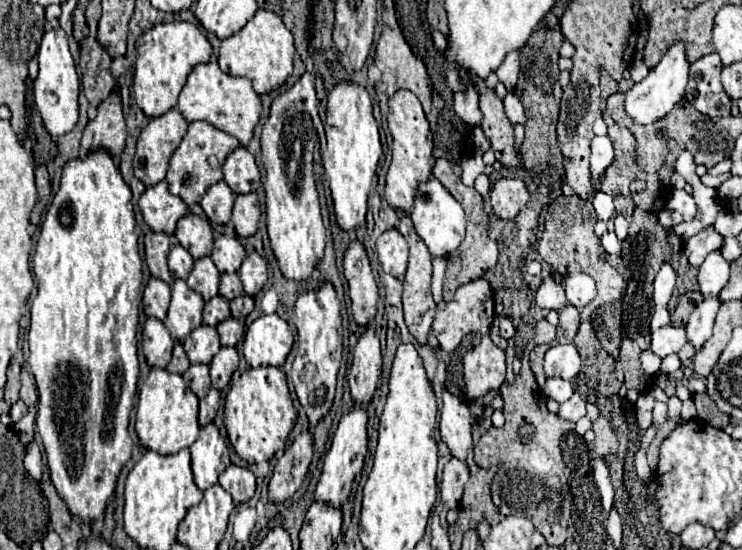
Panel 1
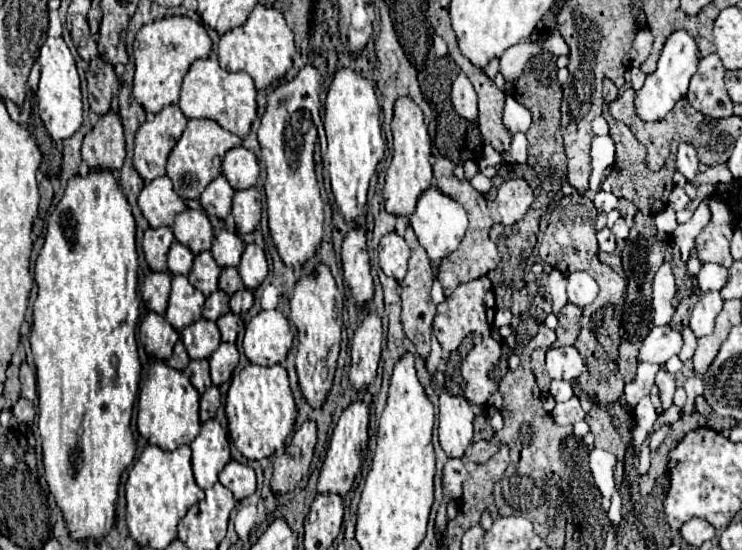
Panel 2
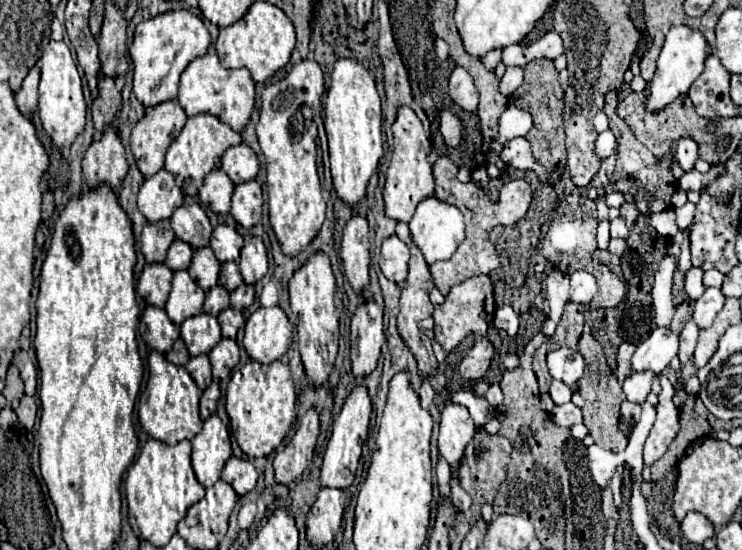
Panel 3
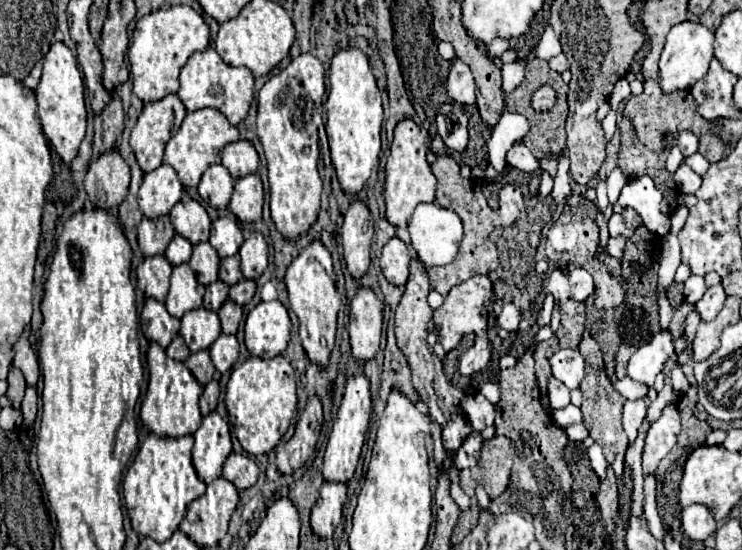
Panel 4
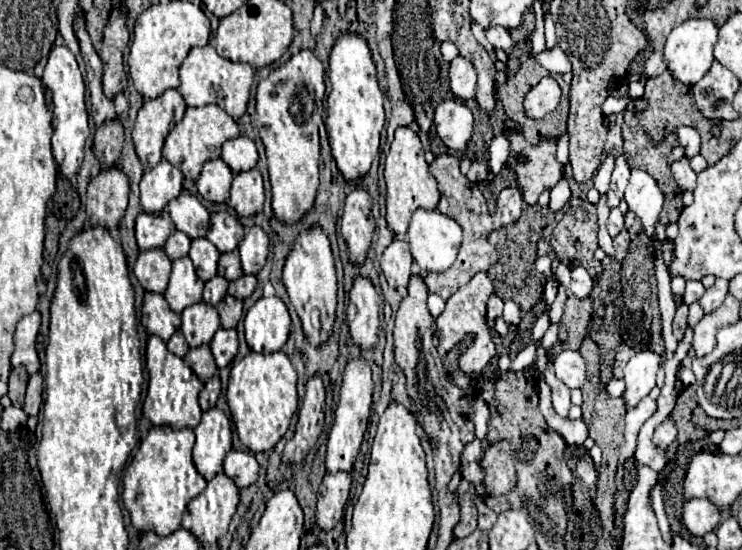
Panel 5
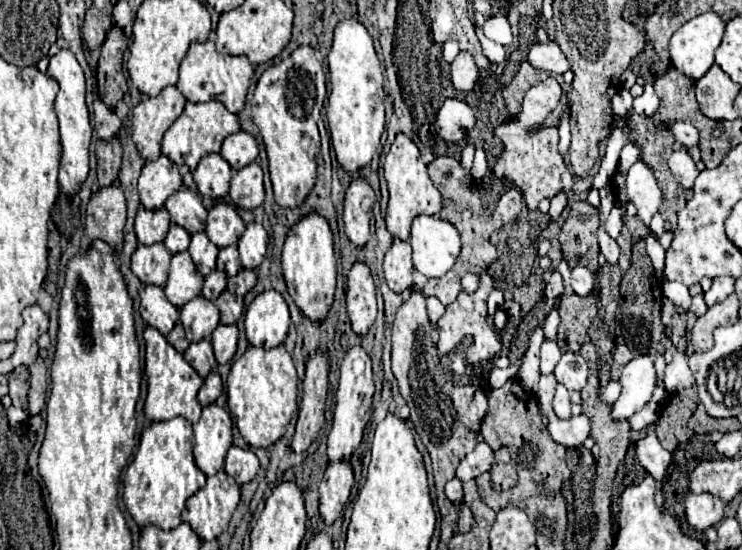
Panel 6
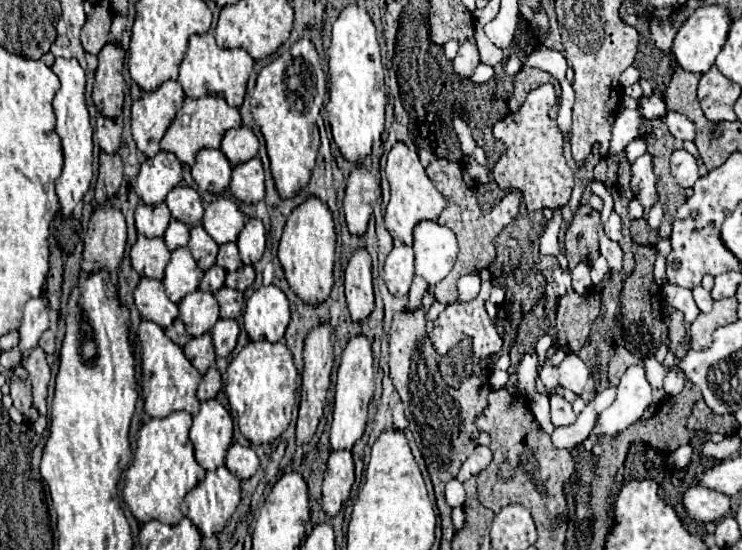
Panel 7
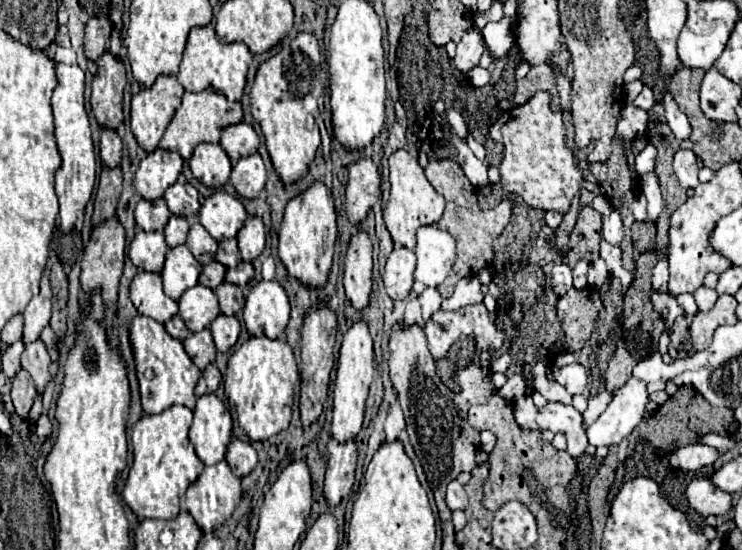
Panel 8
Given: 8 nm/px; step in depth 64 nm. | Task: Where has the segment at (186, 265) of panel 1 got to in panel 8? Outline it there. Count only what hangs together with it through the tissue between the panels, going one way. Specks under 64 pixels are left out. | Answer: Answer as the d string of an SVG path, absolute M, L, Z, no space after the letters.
M170 216L166 228L164 228L164 236L166 236L166 244L172 248L172 246L178 246L178 244L184 244L186 242L186 234L188 234L190 226L186 222L184 216Z

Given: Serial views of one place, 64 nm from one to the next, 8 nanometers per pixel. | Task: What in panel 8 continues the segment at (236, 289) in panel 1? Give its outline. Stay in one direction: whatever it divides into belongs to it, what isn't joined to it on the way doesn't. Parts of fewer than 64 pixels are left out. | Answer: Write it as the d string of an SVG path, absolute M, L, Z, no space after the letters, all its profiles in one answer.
M228 238L228 240L222 240L222 242L218 244L216 260L218 260L218 262L222 262L226 268L230 268L230 266L236 266L236 264L238 264L238 260L240 260L240 252L238 252L236 238Z

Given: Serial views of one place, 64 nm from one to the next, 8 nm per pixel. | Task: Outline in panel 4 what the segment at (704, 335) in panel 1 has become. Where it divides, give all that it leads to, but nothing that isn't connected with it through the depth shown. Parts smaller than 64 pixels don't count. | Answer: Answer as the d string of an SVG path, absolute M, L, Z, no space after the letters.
M718 284L718 286L706 290L706 294L702 296L702 300L696 304L696 310L702 316L702 320L714 320L716 314L722 310L724 300L726 300L724 286Z

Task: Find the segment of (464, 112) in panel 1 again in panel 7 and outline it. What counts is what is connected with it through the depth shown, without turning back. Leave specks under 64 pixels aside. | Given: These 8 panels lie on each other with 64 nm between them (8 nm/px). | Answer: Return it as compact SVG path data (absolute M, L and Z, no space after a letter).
M466 40L464 44L460 44L460 50L452 64L454 64L456 74L460 74L460 78L470 78L474 68L478 66L478 60L480 60L480 54L478 54L476 42Z

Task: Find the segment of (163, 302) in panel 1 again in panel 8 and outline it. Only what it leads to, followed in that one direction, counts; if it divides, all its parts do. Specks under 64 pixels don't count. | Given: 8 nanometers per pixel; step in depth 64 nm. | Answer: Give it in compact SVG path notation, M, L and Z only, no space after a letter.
M138 230L134 240L130 242L128 256L138 270L160 272L164 266L166 252L168 252L168 246L166 246L162 232Z

